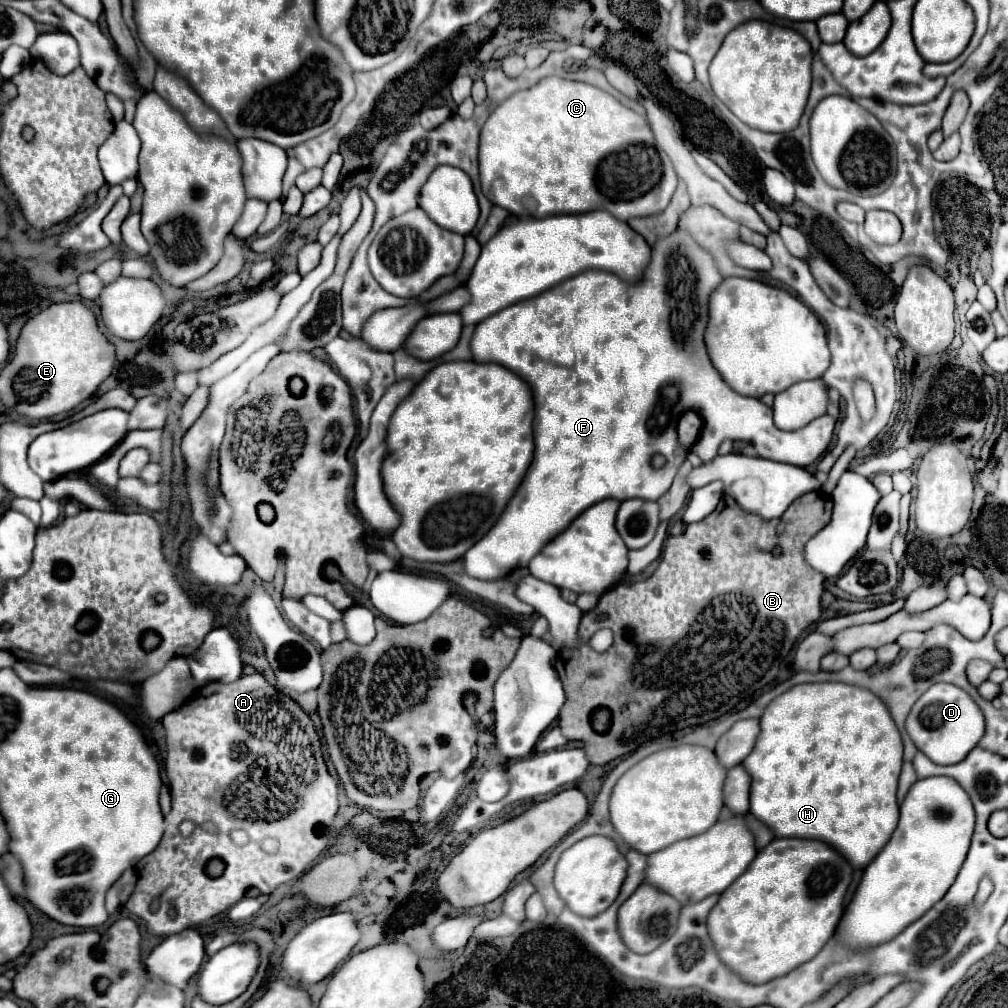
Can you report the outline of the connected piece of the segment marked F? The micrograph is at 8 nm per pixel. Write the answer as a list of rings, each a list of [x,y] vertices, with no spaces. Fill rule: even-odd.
[[[673,233],[673,235],[669,235],[665,239],[659,239],[655,243],[651,263],[649,263],[649,267],[647,267],[647,271],[645,271],[645,275],[643,275],[643,279],[639,283],[625,283],[619,277],[615,277],[613,273],[589,269],[589,271],[583,271],[583,273],[579,273],[579,275],[575,275],[571,279],[565,279],[563,283],[555,285],[553,289],[547,289],[545,293],[541,293],[541,295],[537,295],[533,299],[515,303],[515,305],[487,317],[485,321],[481,321],[475,327],[471,343],[469,343],[469,349],[471,349],[471,355],[473,355],[471,359],[477,361],[477,363],[483,363],[483,361],[499,363],[499,365],[511,369],[513,373],[517,373],[519,377],[523,377],[533,389],[533,399],[535,399],[535,423],[533,423],[533,427],[535,427],[535,451],[533,451],[533,461],[531,461],[531,465],[529,465],[529,469],[525,473],[525,479],[521,483],[521,487],[511,497],[505,513],[501,513],[501,517],[497,519],[497,525],[493,525],[493,529],[481,541],[477,541],[477,545],[473,545],[465,553],[463,561],[465,561],[467,575],[483,579],[483,581],[497,581],[497,579],[513,573],[515,569],[527,567],[527,563],[549,541],[553,541],[553,537],[557,537],[557,533],[567,529],[569,523],[577,515],[581,515],[585,509],[589,509],[589,505],[595,505],[597,501],[603,501],[603,499],[625,501],[625,499],[635,499],[635,497],[645,499],[645,501],[657,501],[661,495],[665,495],[667,489],[671,487],[671,481],[673,481],[675,473],[677,473],[677,461],[675,461],[677,419],[687,409],[695,409],[703,419],[703,431],[701,431],[701,437],[697,439],[697,453],[701,455],[703,461],[709,461],[711,453],[717,453],[719,443],[723,439],[747,441],[747,443],[751,443],[755,447],[759,457],[773,459],[773,461],[783,461],[783,463],[791,463],[791,465],[799,465],[799,467],[811,465],[815,459],[819,459],[825,453],[827,445],[831,443],[833,427],[835,427],[835,419],[831,415],[821,415],[821,417],[813,419],[813,423],[809,423],[809,425],[805,425],[801,429],[795,429],[795,431],[781,431],[781,429],[777,429],[773,425],[771,407],[767,407],[759,399],[743,397],[743,395],[735,393],[733,389],[729,389],[729,385],[721,379],[721,375],[711,365],[711,361],[707,357],[707,351],[705,351],[705,345],[703,345],[703,329],[705,329],[705,323],[707,323],[707,297],[721,283],[721,279],[723,277],[719,275],[719,271],[717,271],[717,267],[715,267],[709,253],[705,253],[687,233]],[[655,453],[661,453],[661,455],[667,457],[667,463],[661,469],[655,469],[651,465],[651,457]]]

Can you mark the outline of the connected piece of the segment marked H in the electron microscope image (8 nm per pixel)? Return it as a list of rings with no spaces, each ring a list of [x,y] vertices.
[[[805,683],[805,685],[795,685],[783,695],[775,697],[763,711],[761,715],[761,733],[757,737],[757,745],[753,747],[753,753],[745,757],[741,765],[745,765],[747,773],[751,775],[751,793],[749,793],[749,813],[759,819],[763,825],[767,825],[775,837],[799,837],[799,839],[815,839],[823,841],[829,847],[833,847],[853,869],[865,869],[875,855],[883,849],[883,845],[889,841],[891,833],[897,827],[899,821],[899,805],[897,805],[897,777],[901,773],[901,763],[903,763],[903,743],[901,735],[887,711],[887,707],[877,699],[871,691],[855,687],[855,685],[845,685],[845,683]]]

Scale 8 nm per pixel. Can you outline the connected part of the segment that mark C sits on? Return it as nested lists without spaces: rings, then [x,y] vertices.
[[[545,77],[495,107],[481,129],[479,165],[483,195],[515,217],[547,217],[603,209],[627,221],[663,211],[677,187],[675,173],[657,153],[653,133],[641,115],[593,85],[561,77]]]

